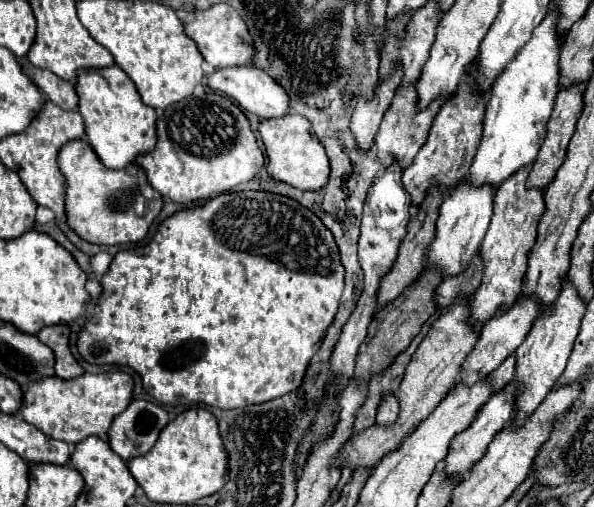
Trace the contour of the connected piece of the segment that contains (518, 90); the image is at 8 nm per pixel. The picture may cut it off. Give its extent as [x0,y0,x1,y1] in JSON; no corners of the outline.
[464,11,562,187]

